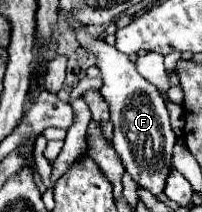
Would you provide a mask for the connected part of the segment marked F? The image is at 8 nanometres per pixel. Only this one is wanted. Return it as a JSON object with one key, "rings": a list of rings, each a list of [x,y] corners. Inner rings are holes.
{"rings":[[[70,19],[70,27],[76,33],[78,43],[84,49],[94,51],[94,55],[98,59],[96,65],[104,79],[104,87],[100,89],[100,93],[106,97],[106,101],[110,105],[110,119],[114,123],[112,143],[114,143],[116,153],[120,155],[130,177],[142,189],[150,191],[152,195],[160,195],[164,191],[166,179],[172,171],[172,149],[176,143],[176,135],[170,127],[164,99],[160,97],[158,89],[136,71],[136,65],[124,53],[120,53],[116,47],[110,47],[108,43],[96,39],[96,37],[88,35],[84,25],[74,19]]]}

